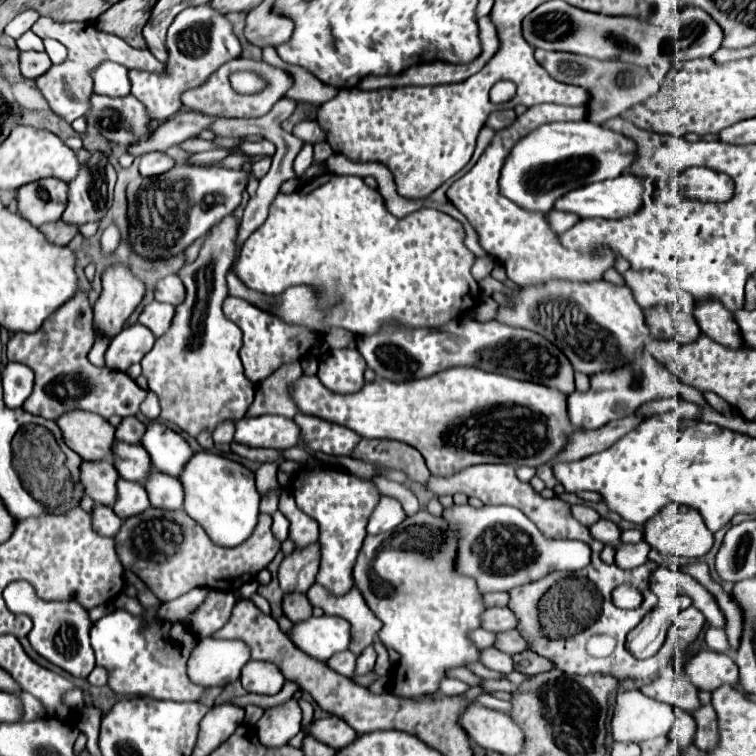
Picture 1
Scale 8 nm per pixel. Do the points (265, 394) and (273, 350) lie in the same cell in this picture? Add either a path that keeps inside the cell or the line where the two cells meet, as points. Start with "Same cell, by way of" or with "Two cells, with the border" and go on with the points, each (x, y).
Two cells, with the border (255, 385), (258, 385), (264, 378), (270, 376), (282, 364), (300, 361)

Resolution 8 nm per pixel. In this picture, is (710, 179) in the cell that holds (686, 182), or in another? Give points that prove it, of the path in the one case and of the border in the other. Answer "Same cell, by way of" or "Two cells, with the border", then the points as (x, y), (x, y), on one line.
Same cell, by way of (698, 181)

